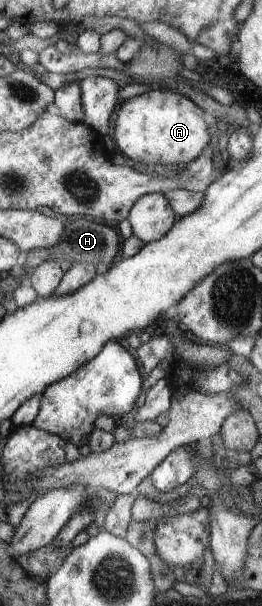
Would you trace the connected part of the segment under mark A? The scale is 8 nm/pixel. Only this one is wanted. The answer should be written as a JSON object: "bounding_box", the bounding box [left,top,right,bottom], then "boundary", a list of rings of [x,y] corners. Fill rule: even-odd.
{"bounding_box":[109,90,210,166],"boundary":[[[154,90],[123,101],[115,124],[115,132],[113,138],[110,139],[112,141],[109,141],[112,149],[123,156],[130,157],[132,161],[139,164],[186,166],[204,153],[203,149],[210,141],[210,133],[208,133],[208,127],[206,127],[206,119],[204,119],[202,108],[189,97],[174,90]]]}

